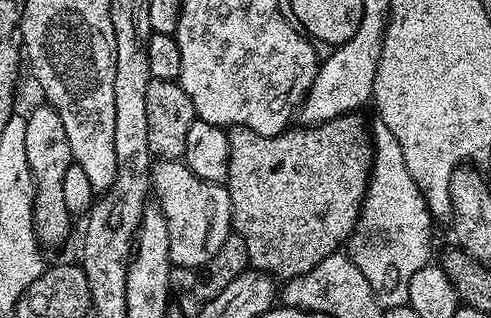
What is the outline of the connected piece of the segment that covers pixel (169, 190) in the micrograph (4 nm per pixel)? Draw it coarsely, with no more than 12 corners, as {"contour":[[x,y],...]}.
{"contour":[[185,160],[150,189],[171,266],[201,270],[232,236],[230,192]]}

